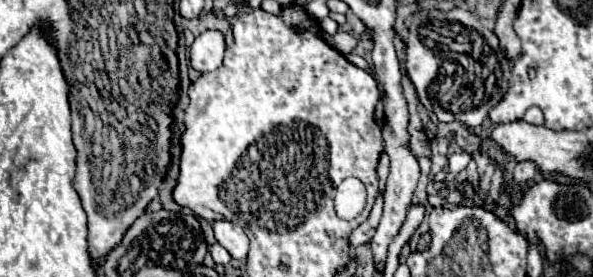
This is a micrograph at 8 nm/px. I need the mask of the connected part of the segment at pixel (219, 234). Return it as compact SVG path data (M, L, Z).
M215 221L213 231L215 231L215 239L231 253L233 259L247 257L249 237L245 235L245 231L239 225L235 225L231 221Z

